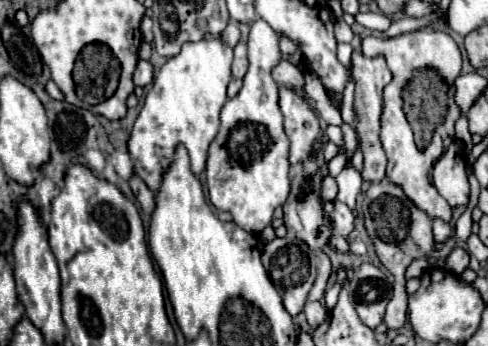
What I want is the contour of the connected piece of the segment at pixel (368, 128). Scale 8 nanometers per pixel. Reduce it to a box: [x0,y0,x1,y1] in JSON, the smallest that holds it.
[352,52,392,182]

